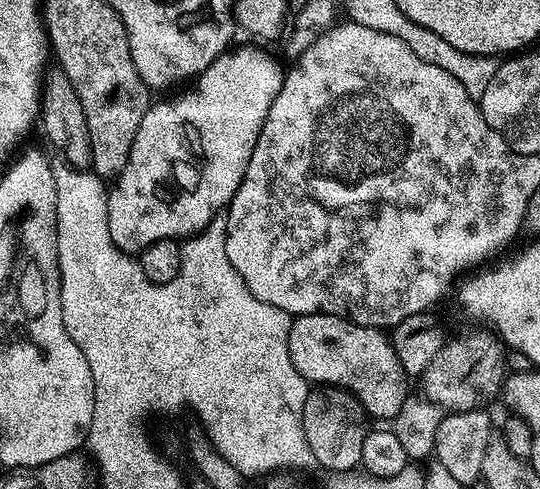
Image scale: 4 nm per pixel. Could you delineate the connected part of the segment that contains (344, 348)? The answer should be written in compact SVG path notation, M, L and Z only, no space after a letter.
M317 312L307 316L295 316L290 322L288 334L288 354L292 354L292 366L298 373L314 386L333 386L345 388L362 403L367 417L378 419L378 422L390 422L396 414L400 414L400 406L404 406L408 395L406 383L408 377L404 366L400 366L400 358L396 358L396 350L392 346L389 335L381 328L369 328L345 320L342 316L333 316Z

